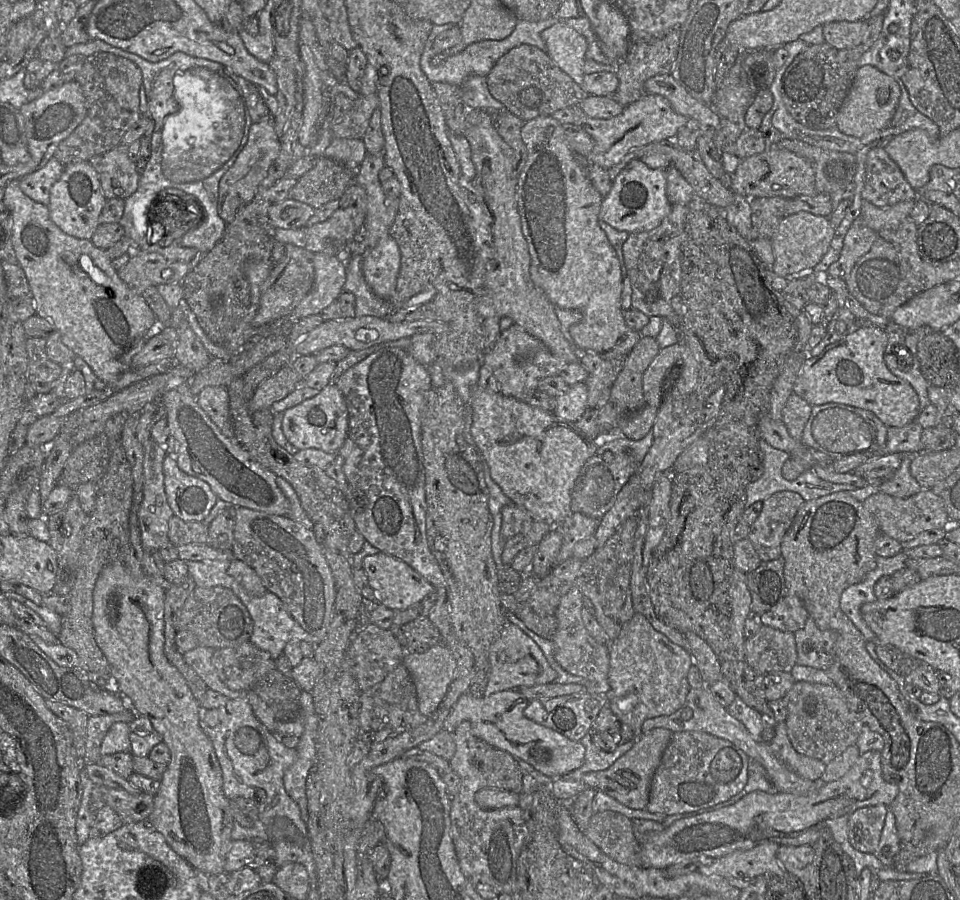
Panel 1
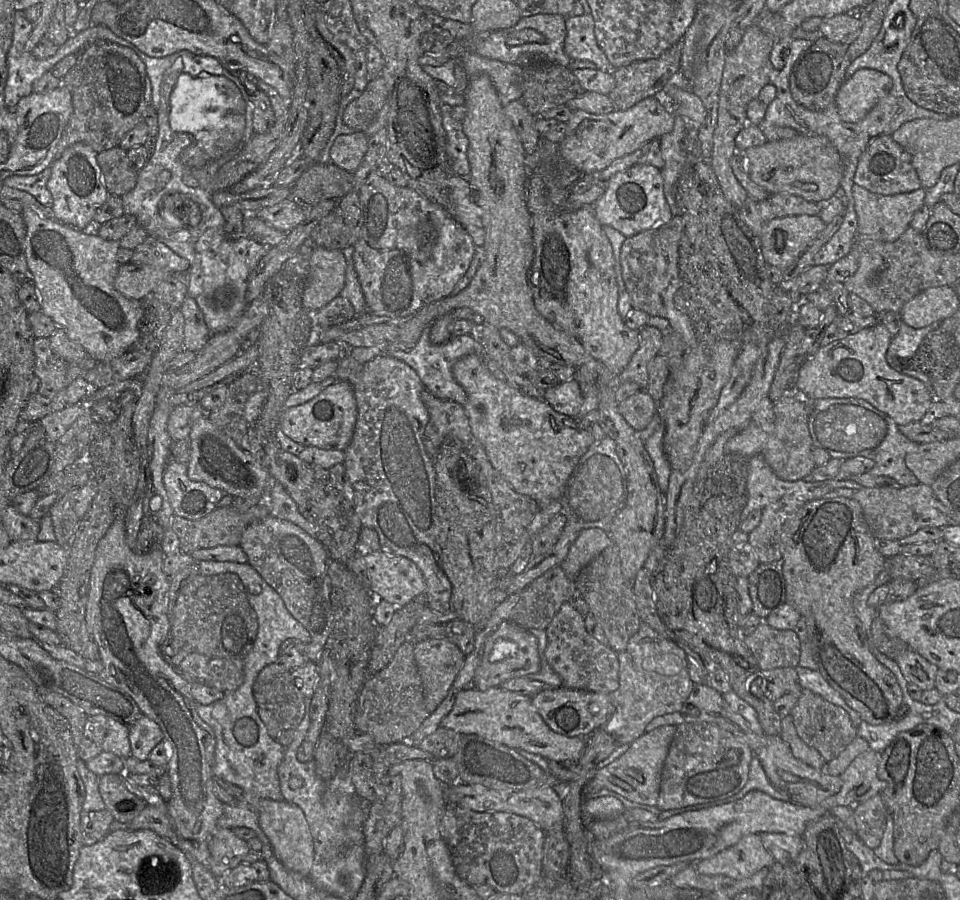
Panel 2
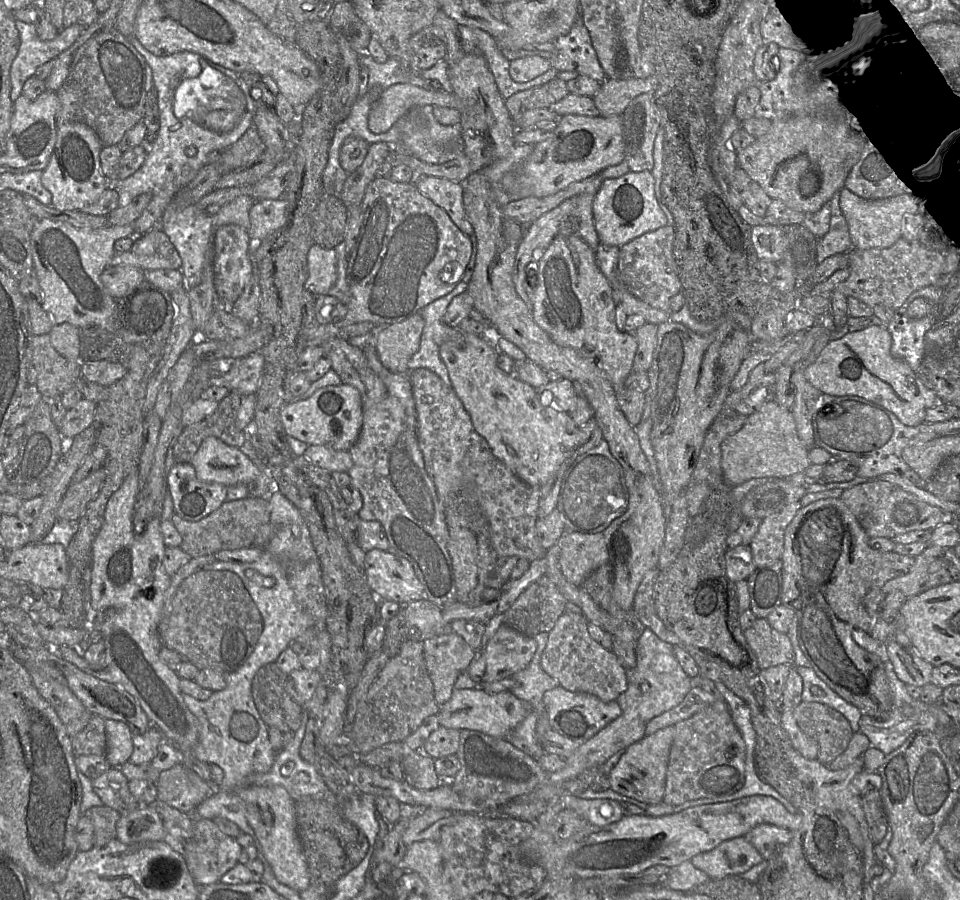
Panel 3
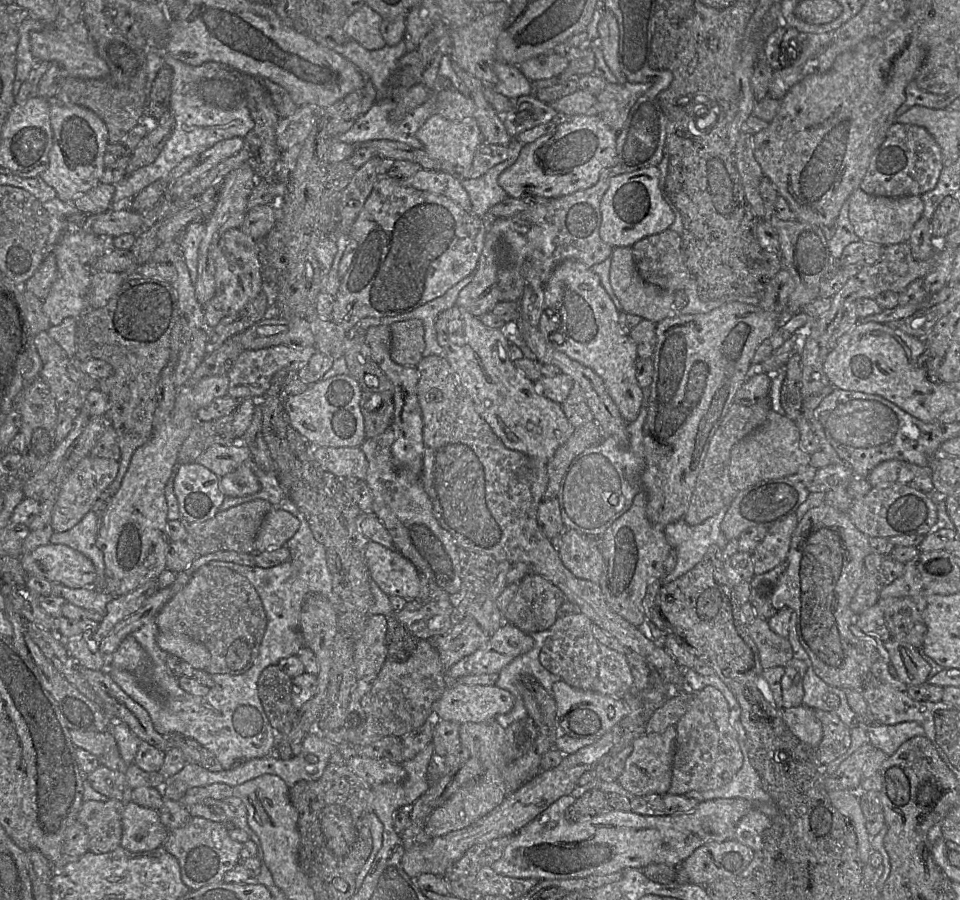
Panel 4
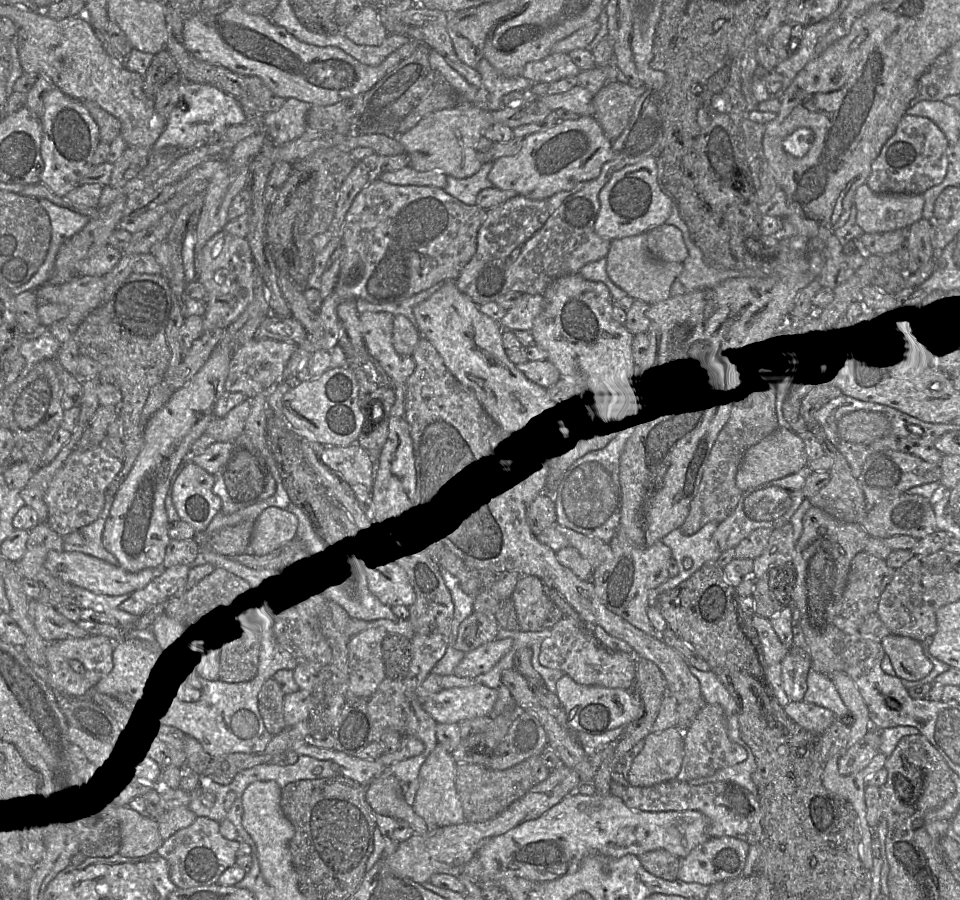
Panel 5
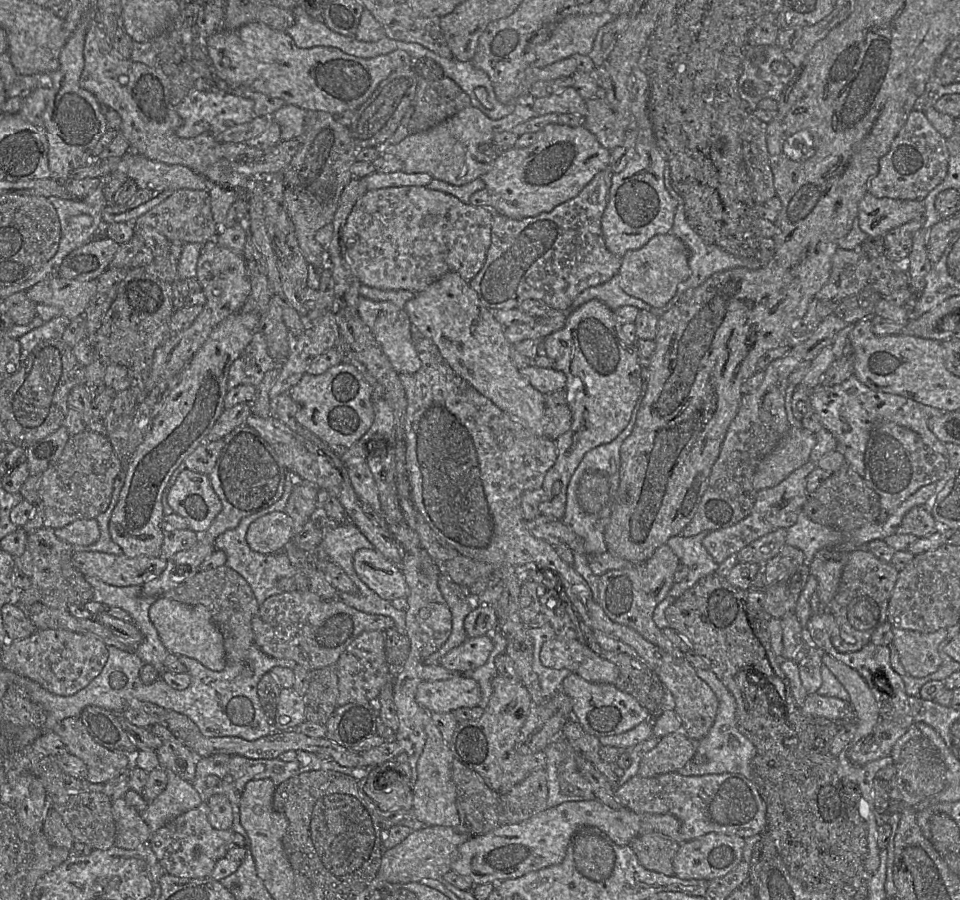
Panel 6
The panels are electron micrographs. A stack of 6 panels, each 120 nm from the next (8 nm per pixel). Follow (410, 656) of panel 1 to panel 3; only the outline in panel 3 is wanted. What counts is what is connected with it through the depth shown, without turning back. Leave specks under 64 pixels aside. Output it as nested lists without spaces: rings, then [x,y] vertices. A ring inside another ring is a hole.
[[[453,631],[423,641],[423,651],[435,700],[442,706],[451,698],[458,675],[467,671],[478,651]]]

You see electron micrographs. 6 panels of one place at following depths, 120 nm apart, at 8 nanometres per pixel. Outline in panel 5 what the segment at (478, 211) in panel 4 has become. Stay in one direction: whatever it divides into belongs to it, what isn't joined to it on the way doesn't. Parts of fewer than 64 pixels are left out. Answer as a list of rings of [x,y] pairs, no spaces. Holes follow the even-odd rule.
[[[483,164],[478,173],[465,179],[448,176],[444,190],[466,205],[476,205],[478,194],[484,189],[494,187],[489,180],[492,168],[493,164]]]

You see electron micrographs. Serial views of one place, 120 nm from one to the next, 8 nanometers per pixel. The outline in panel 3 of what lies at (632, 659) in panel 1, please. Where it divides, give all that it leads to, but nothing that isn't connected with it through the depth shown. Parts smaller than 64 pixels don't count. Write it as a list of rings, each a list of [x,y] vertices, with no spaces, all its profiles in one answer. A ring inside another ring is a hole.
[[[649,628],[644,629],[636,647],[636,665],[626,669],[627,689],[616,701],[622,709],[621,715],[601,729],[567,759],[565,766],[549,773],[547,781],[539,785],[525,798],[550,802],[561,795],[561,785],[578,777],[585,770],[602,766],[618,750],[623,750],[645,737],[646,726],[654,717],[674,708],[682,702],[691,689],[691,678],[682,670],[674,655],[674,646],[662,641]]]

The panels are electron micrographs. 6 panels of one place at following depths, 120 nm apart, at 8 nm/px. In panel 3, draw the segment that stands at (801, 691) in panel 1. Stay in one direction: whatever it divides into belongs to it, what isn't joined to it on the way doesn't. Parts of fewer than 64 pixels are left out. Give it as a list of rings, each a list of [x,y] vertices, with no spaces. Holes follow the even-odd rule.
[[[804,701],[792,712],[803,733],[818,743],[819,762],[828,765],[846,750],[854,732],[840,712],[819,702]]]

